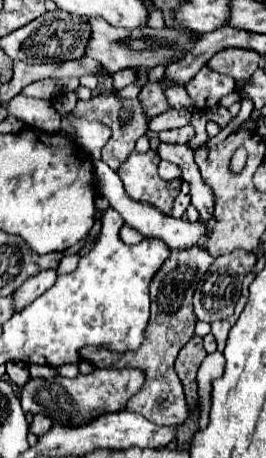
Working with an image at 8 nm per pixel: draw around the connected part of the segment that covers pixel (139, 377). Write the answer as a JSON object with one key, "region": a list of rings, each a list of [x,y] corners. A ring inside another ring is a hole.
{"region":[[[104,368],[104,370],[94,370],[88,376],[78,374],[74,380],[70,378],[30,378],[24,388],[22,388],[22,408],[30,414],[46,414],[52,418],[54,424],[62,426],[84,426],[92,420],[96,420],[100,414],[110,414],[110,412],[120,412],[126,410],[128,400],[138,394],[144,386],[144,374],[140,370],[124,368],[124,370],[114,370],[114,368]]]}

